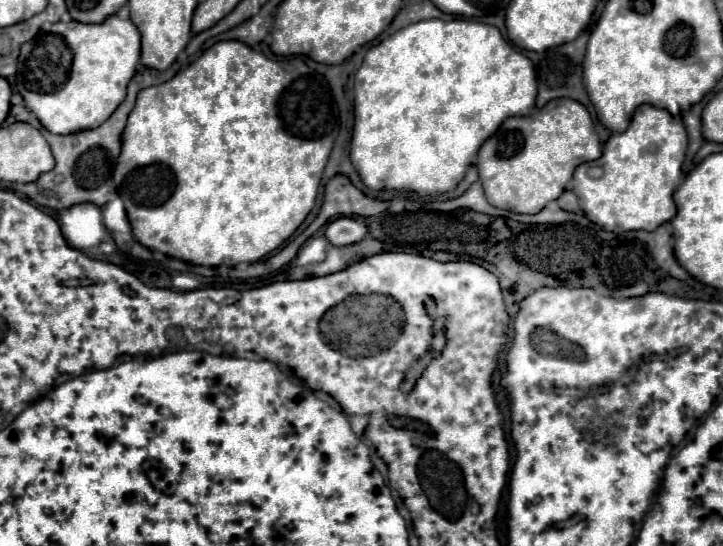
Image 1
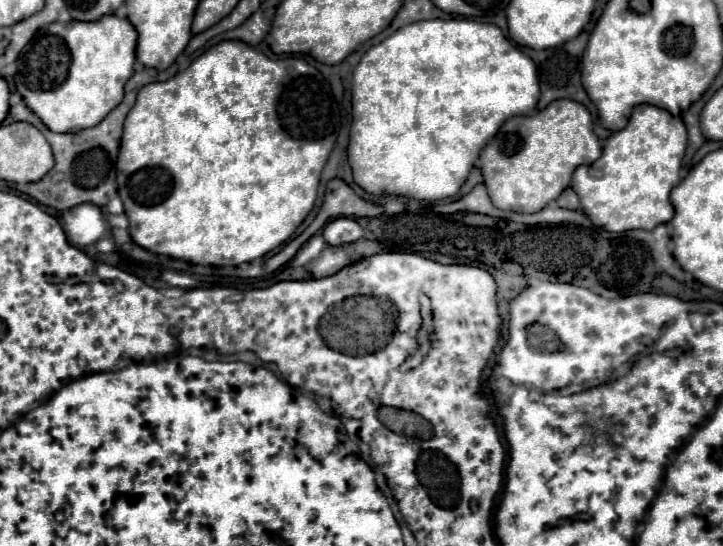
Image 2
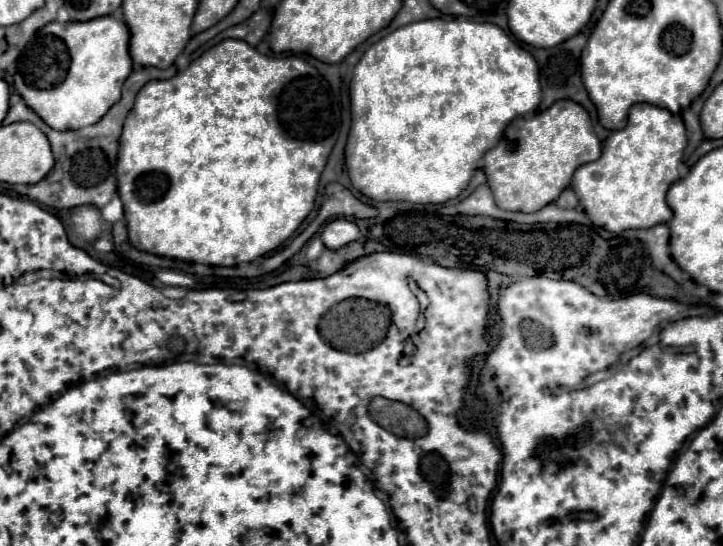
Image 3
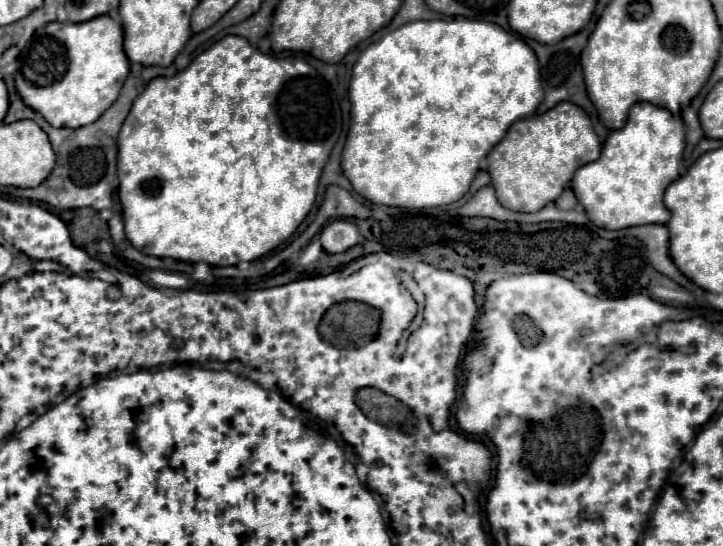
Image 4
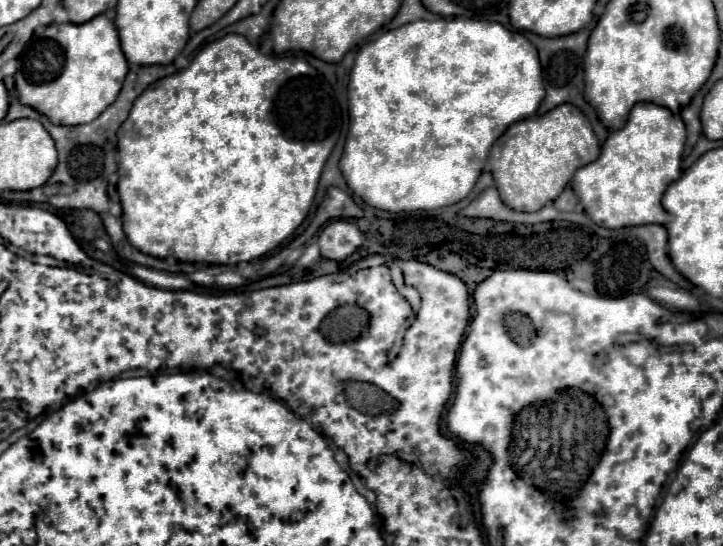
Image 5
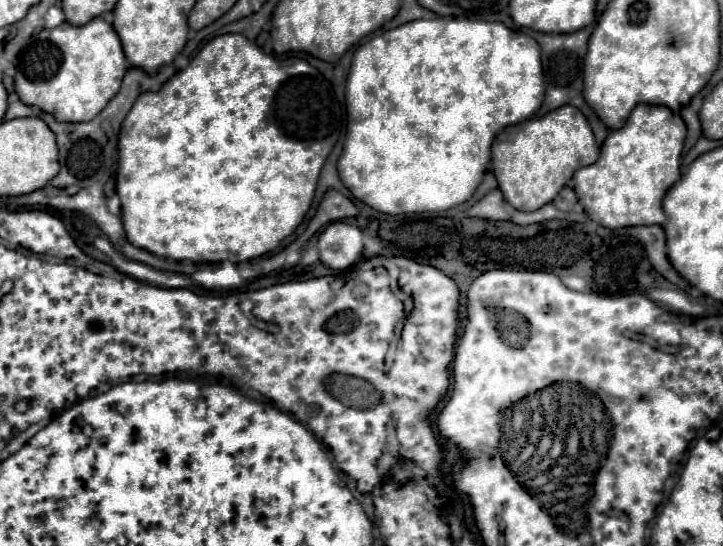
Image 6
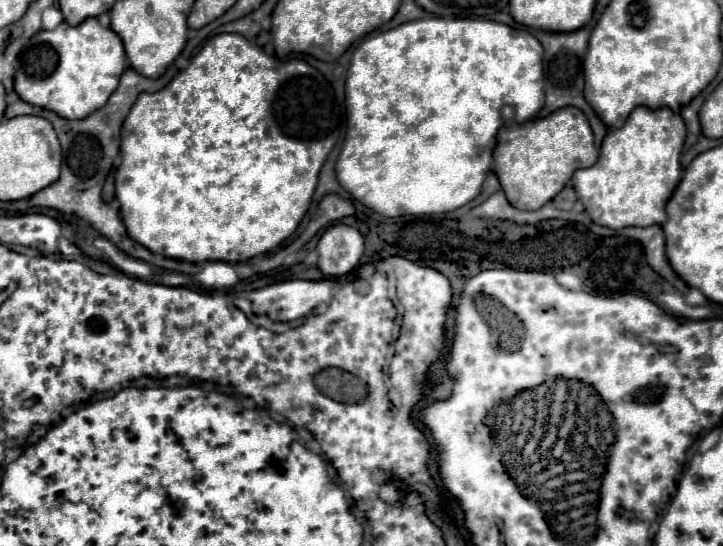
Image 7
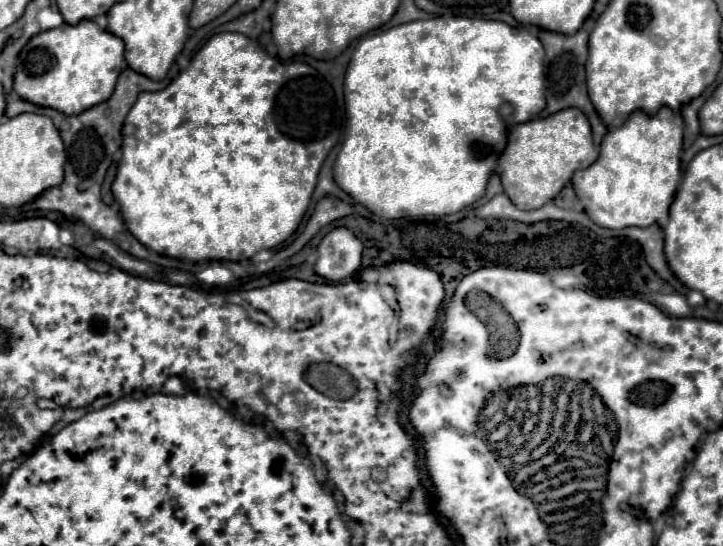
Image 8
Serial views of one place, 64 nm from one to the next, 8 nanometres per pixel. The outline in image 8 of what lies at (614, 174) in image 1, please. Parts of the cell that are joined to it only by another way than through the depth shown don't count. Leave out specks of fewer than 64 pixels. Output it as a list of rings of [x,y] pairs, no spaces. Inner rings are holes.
[[[666,106],[654,116],[634,112],[620,128],[610,130],[600,144],[598,160],[572,176],[574,192],[590,220],[604,228],[644,228],[666,220],[681,180],[683,132],[681,114]]]

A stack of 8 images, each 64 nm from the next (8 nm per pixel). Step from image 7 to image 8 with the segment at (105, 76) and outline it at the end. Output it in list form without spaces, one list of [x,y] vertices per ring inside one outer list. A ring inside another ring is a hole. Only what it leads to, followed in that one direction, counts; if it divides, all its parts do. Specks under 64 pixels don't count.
[[[82,20],[76,26],[62,24],[36,34],[24,46],[14,76],[14,90],[32,104],[56,108],[68,116],[82,114],[112,96],[122,68],[124,42],[118,36],[98,28],[92,20]]]

